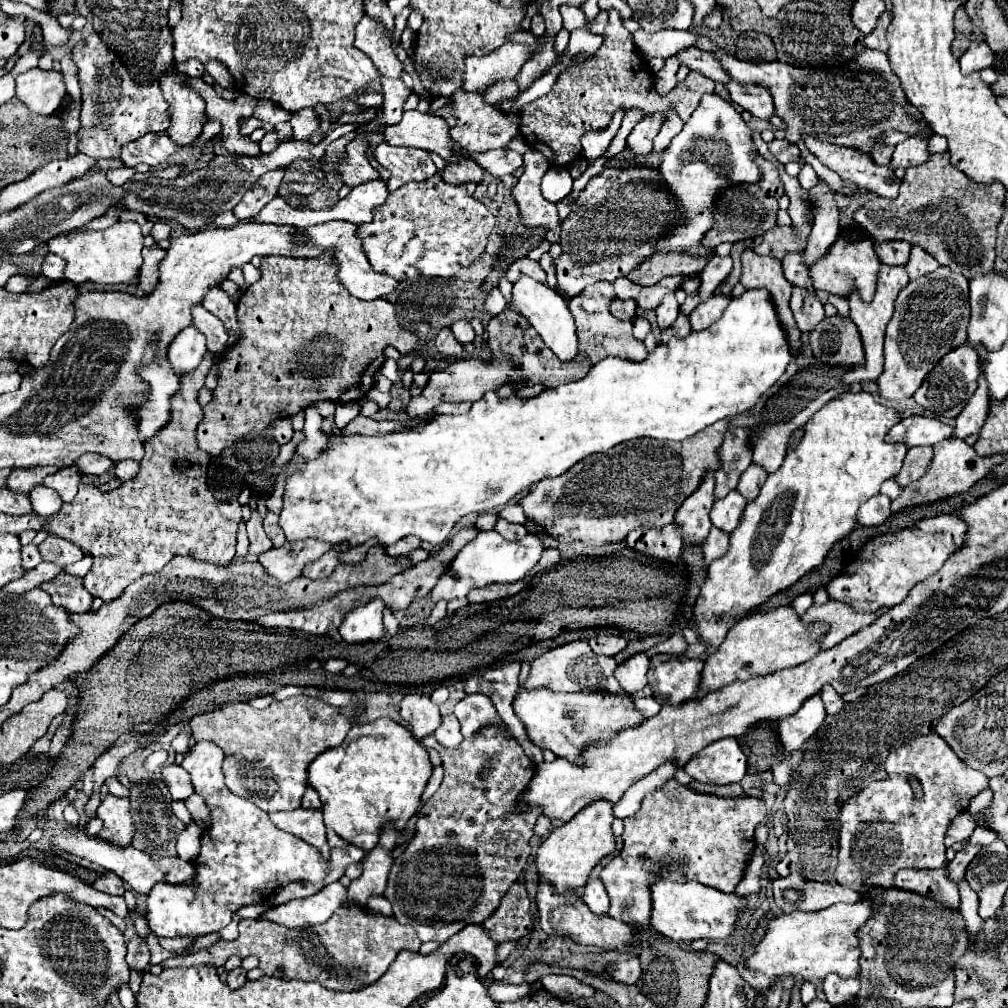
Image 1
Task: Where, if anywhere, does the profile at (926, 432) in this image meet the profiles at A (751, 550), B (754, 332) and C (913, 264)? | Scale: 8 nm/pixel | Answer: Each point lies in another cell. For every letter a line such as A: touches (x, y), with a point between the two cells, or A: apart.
A: touches (898, 441)
B: apart
C: apart

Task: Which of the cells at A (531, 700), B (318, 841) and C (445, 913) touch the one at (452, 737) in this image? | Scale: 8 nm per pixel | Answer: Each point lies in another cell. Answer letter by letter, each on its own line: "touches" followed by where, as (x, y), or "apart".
A: apart
B: apart
C: touches (452, 747)

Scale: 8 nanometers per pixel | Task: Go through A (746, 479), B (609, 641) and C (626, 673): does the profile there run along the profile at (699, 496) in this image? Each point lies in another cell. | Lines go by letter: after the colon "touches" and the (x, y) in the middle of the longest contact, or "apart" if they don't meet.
A: apart
B: apart
C: apart

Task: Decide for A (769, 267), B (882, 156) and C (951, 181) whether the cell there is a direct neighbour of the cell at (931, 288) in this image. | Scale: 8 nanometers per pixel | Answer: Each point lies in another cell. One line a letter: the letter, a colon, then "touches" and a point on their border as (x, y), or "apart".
A: apart
B: apart
C: touches (955, 272)

